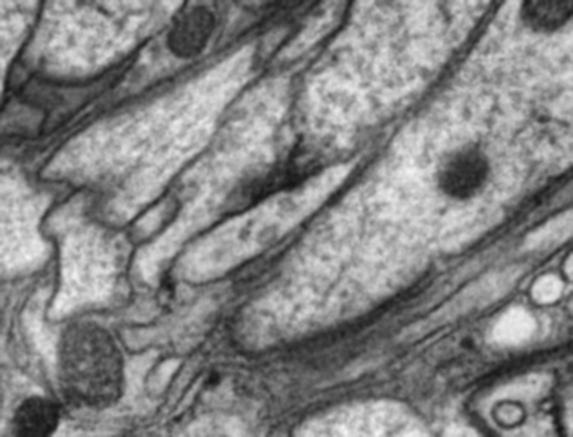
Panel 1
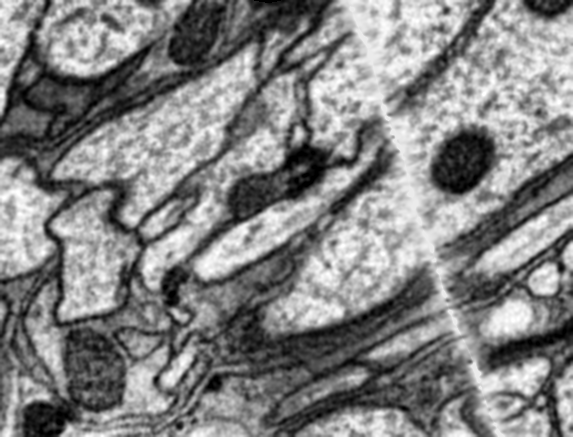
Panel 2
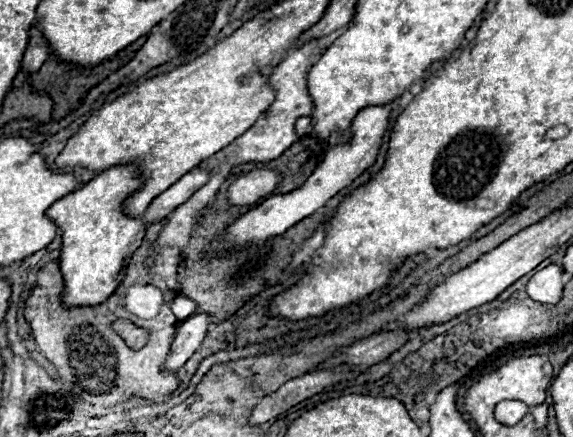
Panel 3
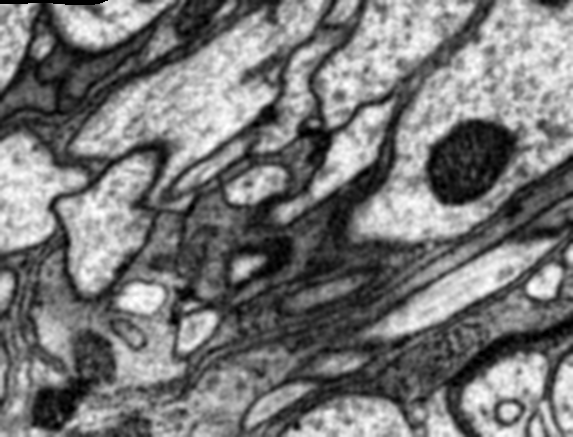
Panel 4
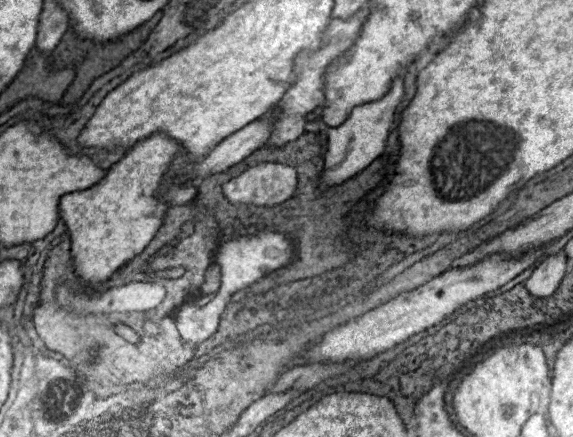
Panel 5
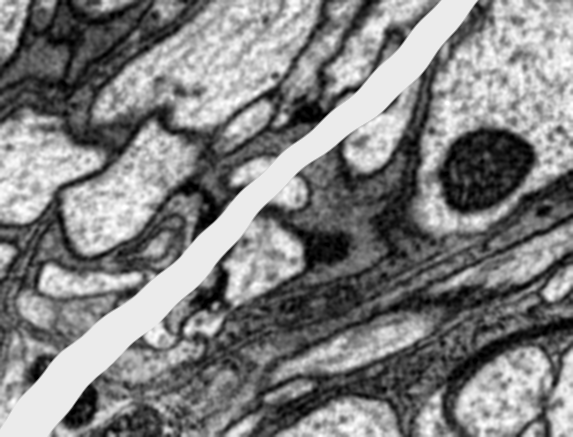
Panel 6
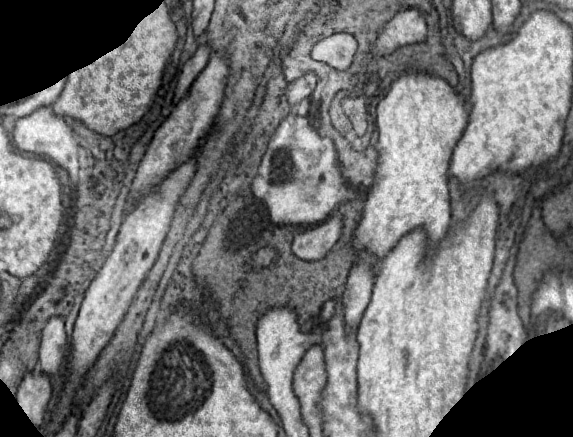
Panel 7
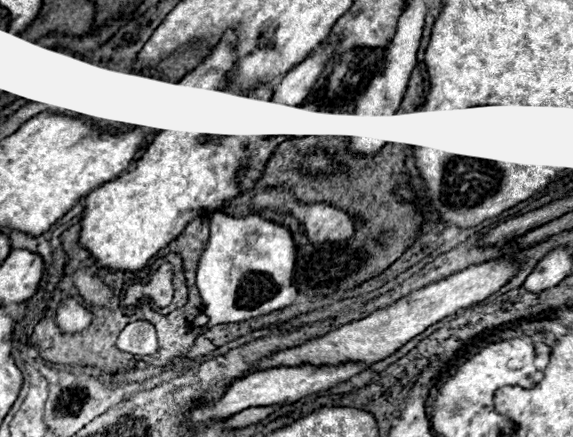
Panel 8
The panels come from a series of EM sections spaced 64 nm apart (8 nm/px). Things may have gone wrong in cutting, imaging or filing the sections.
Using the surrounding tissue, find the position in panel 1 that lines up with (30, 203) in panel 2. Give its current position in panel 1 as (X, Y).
(27, 195)

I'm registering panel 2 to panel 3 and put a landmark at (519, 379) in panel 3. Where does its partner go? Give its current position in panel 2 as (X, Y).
(516, 371)

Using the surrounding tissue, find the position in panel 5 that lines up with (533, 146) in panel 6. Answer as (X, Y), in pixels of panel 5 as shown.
(521, 134)

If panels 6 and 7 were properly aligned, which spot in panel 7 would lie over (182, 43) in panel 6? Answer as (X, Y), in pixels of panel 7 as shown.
(462, 292)

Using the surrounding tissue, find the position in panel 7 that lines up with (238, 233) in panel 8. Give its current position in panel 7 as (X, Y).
(328, 200)

